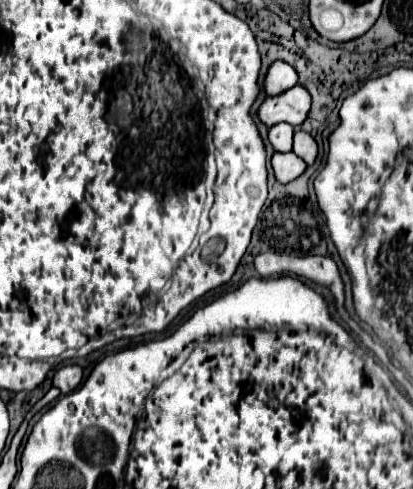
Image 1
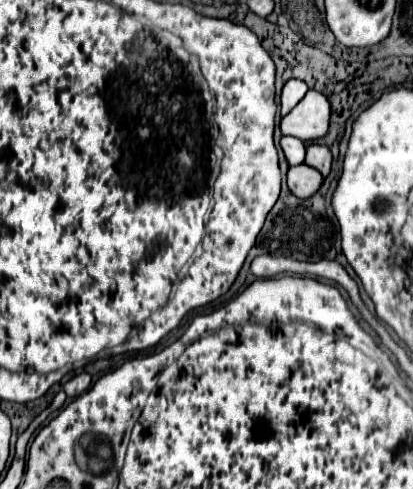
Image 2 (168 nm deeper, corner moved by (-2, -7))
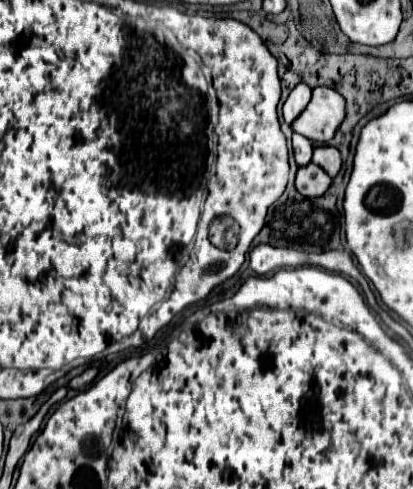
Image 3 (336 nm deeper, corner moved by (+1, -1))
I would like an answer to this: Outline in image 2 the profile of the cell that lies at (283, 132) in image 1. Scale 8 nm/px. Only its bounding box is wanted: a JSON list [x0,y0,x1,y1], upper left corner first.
[280,137,304,165]

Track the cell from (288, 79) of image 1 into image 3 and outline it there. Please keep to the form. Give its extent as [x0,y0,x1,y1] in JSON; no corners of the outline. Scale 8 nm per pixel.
[283,83,311,125]

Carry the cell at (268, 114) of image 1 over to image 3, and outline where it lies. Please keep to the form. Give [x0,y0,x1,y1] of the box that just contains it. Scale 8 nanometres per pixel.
[293,87,345,143]

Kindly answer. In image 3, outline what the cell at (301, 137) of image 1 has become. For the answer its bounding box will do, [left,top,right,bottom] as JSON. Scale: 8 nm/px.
[313,147,341,177]

